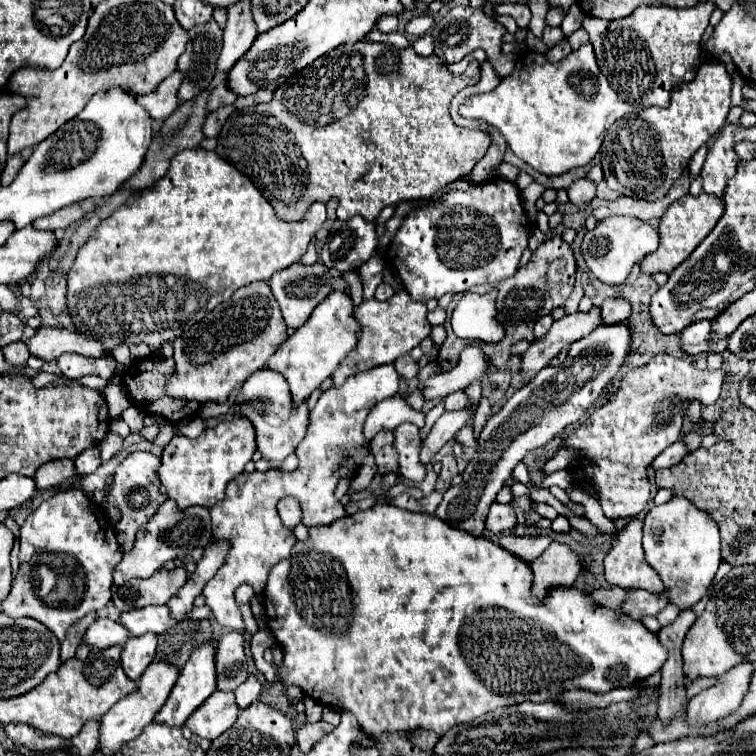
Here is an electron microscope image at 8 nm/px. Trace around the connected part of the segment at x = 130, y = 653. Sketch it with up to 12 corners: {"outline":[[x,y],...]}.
{"outline":[[156,634],[130,638],[122,648],[122,668],[138,680],[154,660]]}

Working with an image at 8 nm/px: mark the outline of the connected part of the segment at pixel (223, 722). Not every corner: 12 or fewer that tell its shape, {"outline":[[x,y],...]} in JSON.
{"outline":[[214,692],[186,726],[214,740],[238,718],[234,692]]}

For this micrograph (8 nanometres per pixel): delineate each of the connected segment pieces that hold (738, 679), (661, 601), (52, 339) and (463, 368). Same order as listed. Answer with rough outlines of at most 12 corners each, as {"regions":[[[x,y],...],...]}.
{"regions":[[[730,668],[688,702],[688,720],[706,724],[738,710],[754,672]],[[628,590],[618,612],[632,620],[656,616],[668,604],[666,594]],[[40,328],[30,354],[46,362],[66,352],[108,354],[98,340],[66,328]],[[468,344],[452,370],[420,386],[424,400],[442,400],[484,378],[490,368],[480,346]]]}

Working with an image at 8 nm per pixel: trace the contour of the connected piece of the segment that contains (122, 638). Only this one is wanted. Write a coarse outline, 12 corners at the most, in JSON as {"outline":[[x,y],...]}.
{"outline":[[96,618],[82,644],[124,646],[130,632],[110,618]]}

